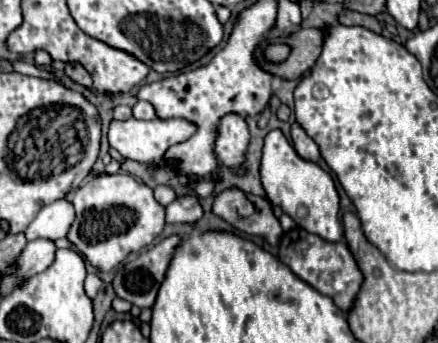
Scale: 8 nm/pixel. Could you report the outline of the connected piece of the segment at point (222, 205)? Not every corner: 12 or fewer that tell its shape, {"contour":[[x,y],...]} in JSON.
{"contour":[[228,189],[214,213],[246,235],[280,243],[282,227],[262,197]]}

